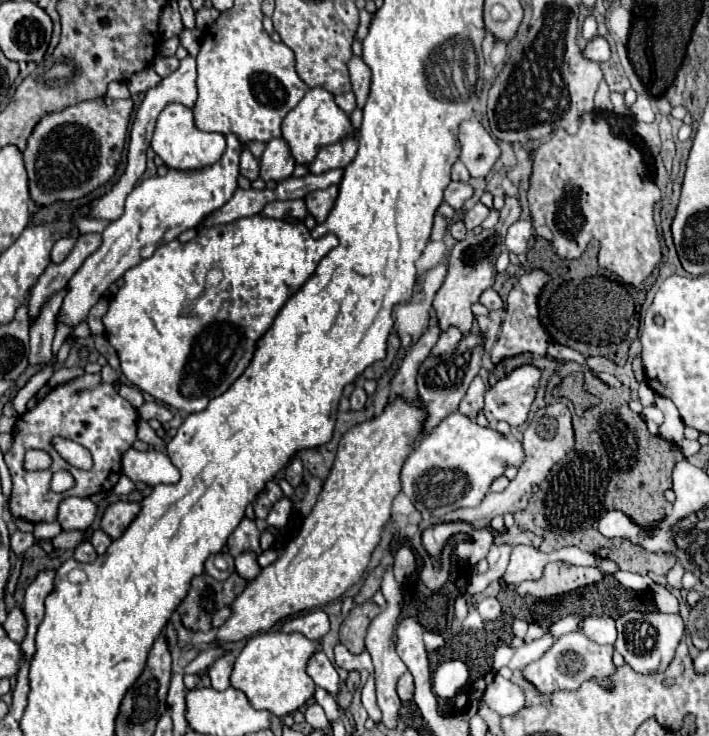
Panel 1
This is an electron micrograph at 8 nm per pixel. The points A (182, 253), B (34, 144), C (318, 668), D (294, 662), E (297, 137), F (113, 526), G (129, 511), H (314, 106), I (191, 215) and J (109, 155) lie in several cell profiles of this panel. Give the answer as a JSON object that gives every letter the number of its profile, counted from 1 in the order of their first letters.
{"A":1,"B":2,"C":3,"D":4,"E":5,"F":6,"G":6,"H":5,"I":7,"J":2}

